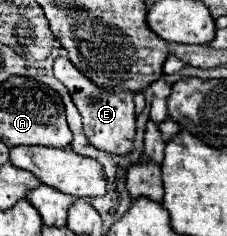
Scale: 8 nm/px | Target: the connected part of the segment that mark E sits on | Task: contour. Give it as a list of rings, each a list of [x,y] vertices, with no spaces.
[[[61,50],[59,58],[53,64],[55,76],[67,86],[79,114],[83,116],[83,130],[89,138],[89,142],[105,152],[111,154],[127,154],[133,150],[133,138],[135,138],[135,106],[133,106],[133,94],[131,92],[109,92],[103,88],[97,88],[81,70],[73,66],[73,62],[67,58],[67,52]]]

